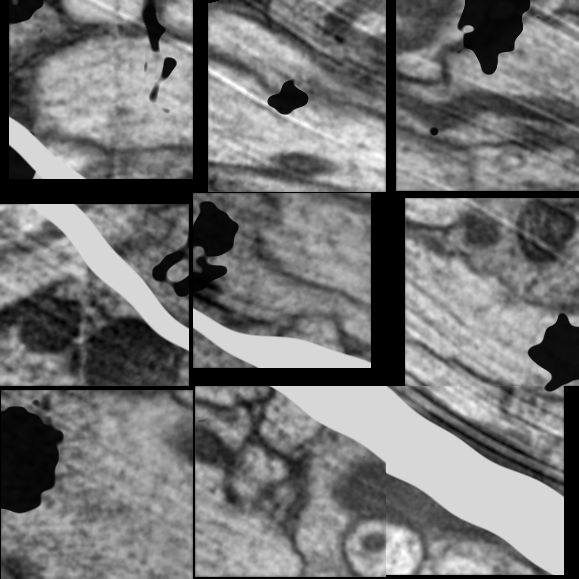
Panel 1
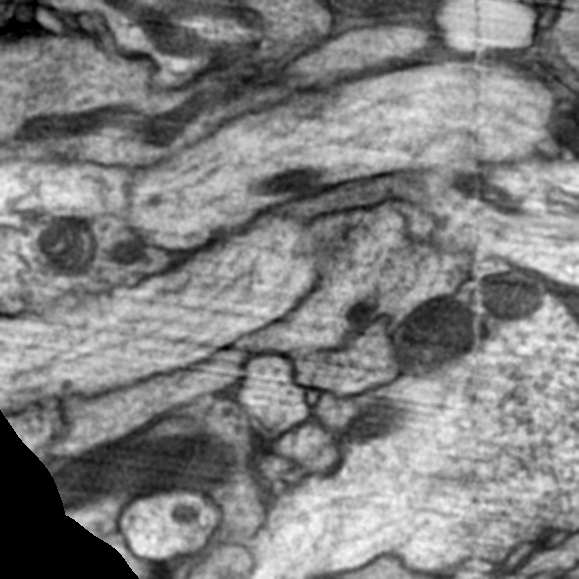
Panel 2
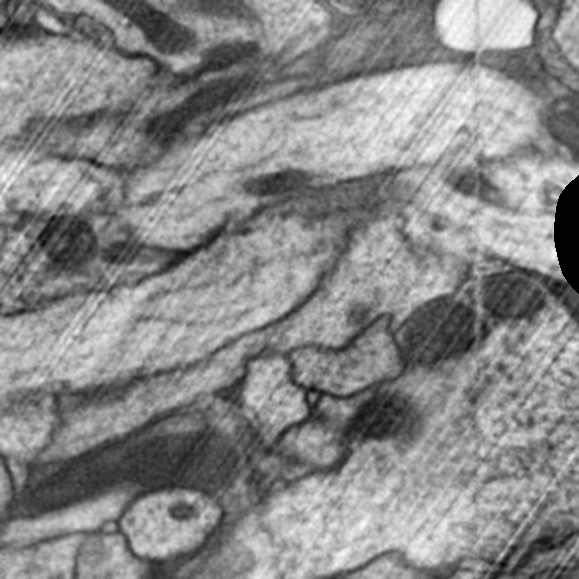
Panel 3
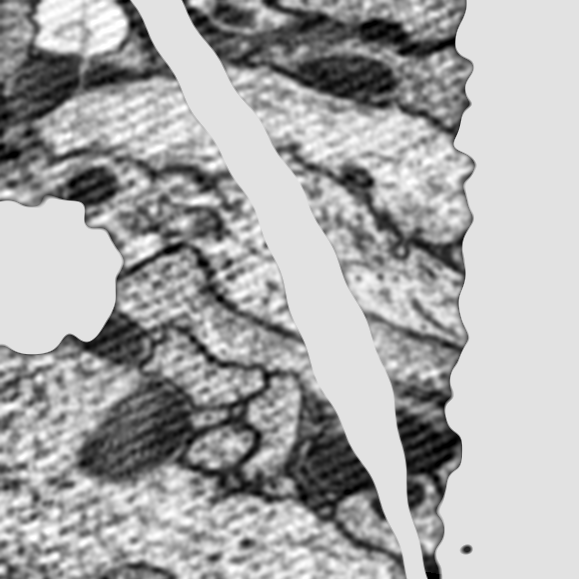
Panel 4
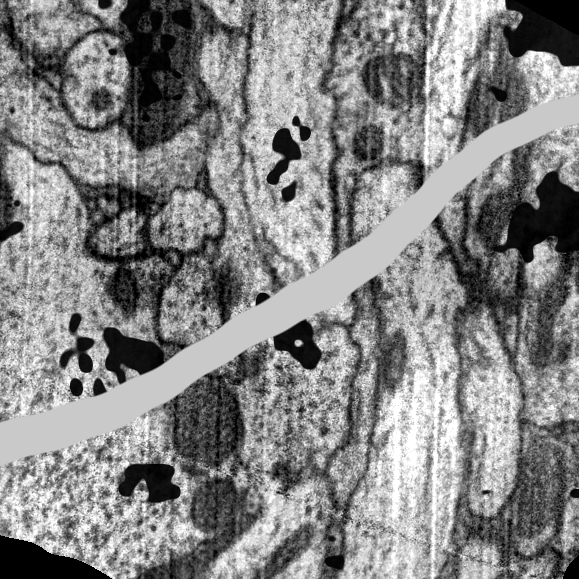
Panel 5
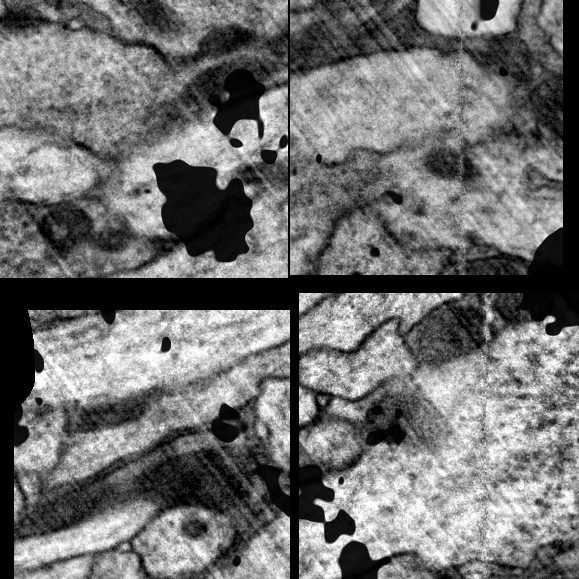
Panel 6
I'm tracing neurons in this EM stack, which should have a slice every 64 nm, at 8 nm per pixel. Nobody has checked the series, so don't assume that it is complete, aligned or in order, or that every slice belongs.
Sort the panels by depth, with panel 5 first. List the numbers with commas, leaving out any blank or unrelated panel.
5, 1, 2, 3, 6, 4

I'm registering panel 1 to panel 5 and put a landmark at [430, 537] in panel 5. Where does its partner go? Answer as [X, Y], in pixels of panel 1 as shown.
[125, 58]

